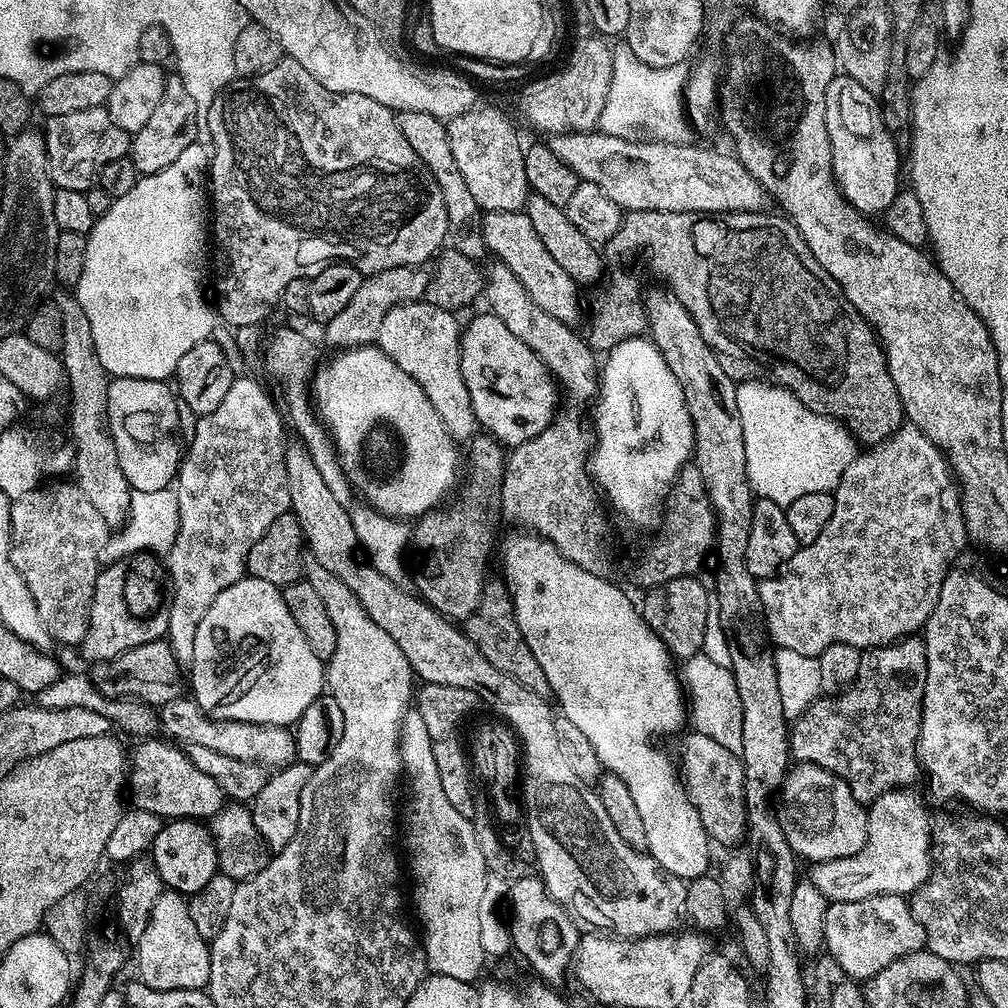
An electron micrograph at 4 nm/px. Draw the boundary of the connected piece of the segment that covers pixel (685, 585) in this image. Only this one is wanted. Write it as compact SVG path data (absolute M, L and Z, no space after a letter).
M683 576L666 582L661 588L651 589L642 604L642 615L652 633L668 647L669 653L681 661L698 655L704 647L707 612L710 609L710 592L696 576Z

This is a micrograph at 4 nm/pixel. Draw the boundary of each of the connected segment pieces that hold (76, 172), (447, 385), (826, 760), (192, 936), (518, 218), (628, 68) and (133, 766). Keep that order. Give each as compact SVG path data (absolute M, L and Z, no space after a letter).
M104 108L58 116L47 123L48 129L43 129L42 135L48 155L48 177L61 192L88 192L100 173L125 155L126 136L113 127Z
M427 302L399 304L378 330L376 344L406 375L422 388L430 406L434 408L445 432L453 438L471 437L477 431L474 406L470 406L470 392L462 382L460 369L461 321L457 313L448 312Z
M913 634L897 640L895 644L886 644L883 648L867 649L860 657L860 665L856 671L856 678L839 693L835 698L821 698L814 701L801 716L795 717L790 728L790 756L793 761L801 764L813 764L819 768L824 768L832 772L835 776L842 777L850 786L854 798L858 798L860 803L868 806L873 800L877 800L884 792L900 790L905 787L907 780L912 780L916 772L921 771L919 759L916 754L916 743L920 733L920 715L922 714L922 698L924 697L924 687L926 686L926 646L919 635Z
M169 890L161 892L148 919L146 930L142 930L139 940L135 941L134 948L136 948L136 968L140 971L137 972L138 978L156 991L194 991L203 989L208 983L210 978L209 945L194 930L194 924L190 922L188 900L177 892Z
M527 211L518 212L484 212L480 221L480 236L484 239L484 247L489 253L496 255L495 259L499 263L505 264L522 282L526 288L526 294L538 306L538 310L549 312L558 322L569 326L576 326L580 320L580 300L576 297L578 285L558 262L554 262L546 251L546 246L542 246L542 238L538 238L534 226L530 222Z
M620 46L612 53L614 58L614 71L611 74L610 94L606 98L606 104L602 108L597 127L599 131L608 136L620 137L623 140L648 139L652 142L662 144L682 144L689 139L688 127L690 121L686 115L686 105L684 103L684 90L690 75L687 67L678 68L651 68L638 58L627 46Z
M148 738L136 748L136 756L131 757L130 771L126 781L130 789L130 804L133 809L148 811L170 820L211 821L225 807L226 797L222 789L212 778L196 768L191 759L183 756L175 743L163 739Z

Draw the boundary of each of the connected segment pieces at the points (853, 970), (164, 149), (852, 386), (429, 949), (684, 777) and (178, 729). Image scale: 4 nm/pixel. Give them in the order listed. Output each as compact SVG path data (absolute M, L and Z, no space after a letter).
M885 894L854 902L832 902L825 910L824 945L839 971L851 980L865 982L896 959L919 952L925 947L922 926L911 913L909 901L902 896Z
M176 74L169 75L162 100L151 115L150 122L131 137L130 159L140 176L150 176L155 172L166 170L178 158L178 154L182 154L182 150L186 150L194 143L197 143L194 101L180 77Z
M658 210L624 212L618 230L602 248L608 289L601 294L600 300L596 300L592 304L592 321L588 324L587 344L597 353L607 354L616 345L621 344L623 340L640 338L645 335L646 317L642 303L642 287L640 288L639 278L632 276L632 271L636 268L636 259L640 259L660 279L657 281L662 282L663 287L676 296L678 302L690 314L690 318L694 318L702 338L706 338L706 346L710 346L710 350L714 350L714 354L718 358L718 366L722 366L722 370L726 370L726 374L731 380L743 382L756 377L767 378L773 384L788 388L812 412L843 422L861 445L873 446L880 444L883 440L889 440L905 423L906 417L902 402L898 398L898 390L888 373L888 363L884 357L881 341L877 340L872 327L861 316L858 316L851 304L845 300L840 293L838 282L834 282L834 278L830 278L830 274L826 274L826 270L822 270L822 266L818 266L814 254L810 254L810 246L806 246L802 234L794 227L792 221L780 214L775 214L776 216L764 215L750 212L705 214L702 212L659 212Z
M415 714L405 715L404 723L400 726L400 767L403 779L406 784L408 780L408 788L412 791L408 809L402 812L403 823L404 820L408 823L408 829L402 832L403 847L404 844L408 847L406 868L407 871L409 868L412 876L414 902L424 930L422 947L427 969L435 975L473 983L486 963L479 941L479 927L482 902L487 899L488 873L478 843L475 842L472 820L458 814L442 791L442 780L438 778L438 766L434 763L433 743L430 734L426 734L422 718Z
M690 732L684 737L676 762L679 777L688 801L698 812L703 829L711 843L730 848L742 844L747 835L747 808L745 806L745 776L740 759L712 739Z
M181 698L169 704L159 705L158 728L160 732L165 732L163 735L169 741L177 745L195 743L197 749L216 750L236 761L254 764L266 770L279 770L295 763L296 760L295 735L289 729L279 725L209 721L202 712L198 711L196 701L191 698Z

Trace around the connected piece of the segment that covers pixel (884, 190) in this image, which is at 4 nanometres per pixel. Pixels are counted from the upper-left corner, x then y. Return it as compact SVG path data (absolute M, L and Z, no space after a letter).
M836 75L826 90L826 134L830 134L832 173L841 196L861 214L887 212L902 188L902 153L896 148L883 121L881 101L872 92L858 86L854 78Z

